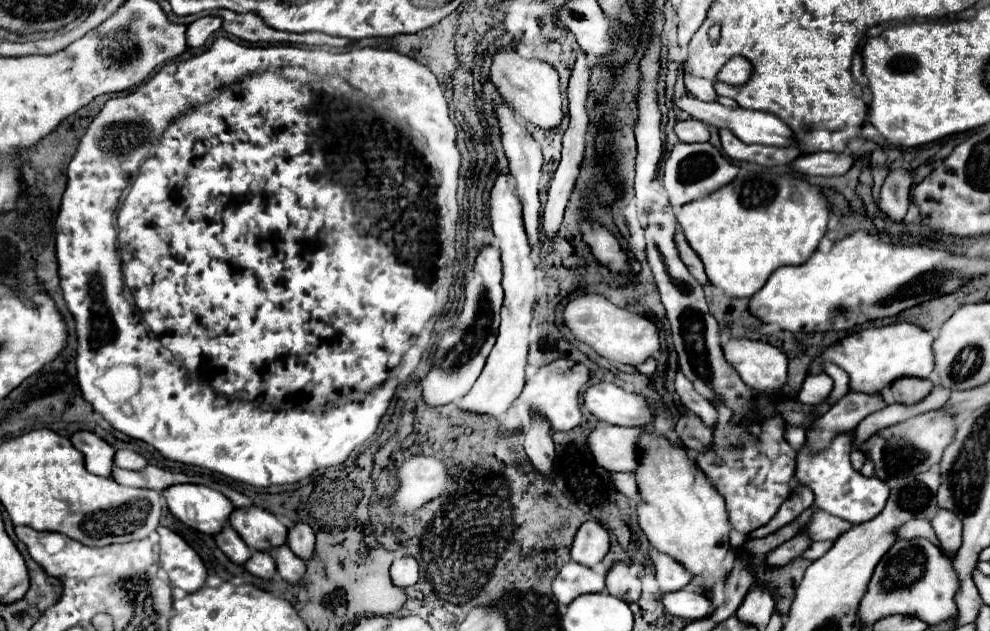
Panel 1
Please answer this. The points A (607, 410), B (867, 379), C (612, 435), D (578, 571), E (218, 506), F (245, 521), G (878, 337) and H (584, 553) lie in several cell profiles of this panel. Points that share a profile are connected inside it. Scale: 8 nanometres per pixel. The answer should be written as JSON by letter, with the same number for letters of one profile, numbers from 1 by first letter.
{"A":1,"B":2,"C":3,"D":4,"E":5,"F":6,"G":2,"H":7}

